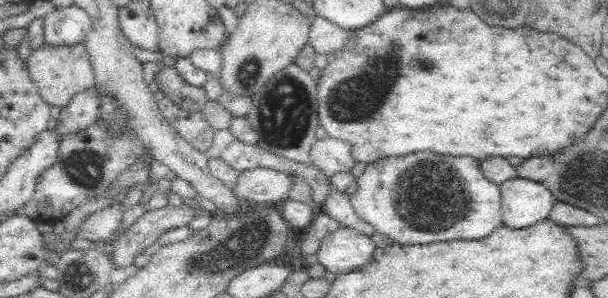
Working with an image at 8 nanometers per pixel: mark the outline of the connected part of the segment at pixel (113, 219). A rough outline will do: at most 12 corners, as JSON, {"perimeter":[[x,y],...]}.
{"perimeter":[[123,202],[89,215],[79,237],[110,239],[122,223]]}

